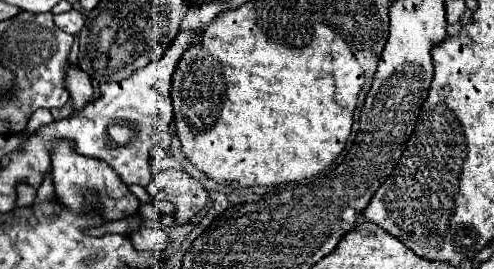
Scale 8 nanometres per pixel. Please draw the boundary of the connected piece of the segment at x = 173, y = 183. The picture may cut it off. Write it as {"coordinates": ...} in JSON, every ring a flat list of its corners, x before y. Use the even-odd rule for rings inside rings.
{"coordinates":[[184,170,158,172,148,190,154,200,168,200,176,206,176,224,186,224,192,216,202,212,210,200,204,184]]}

